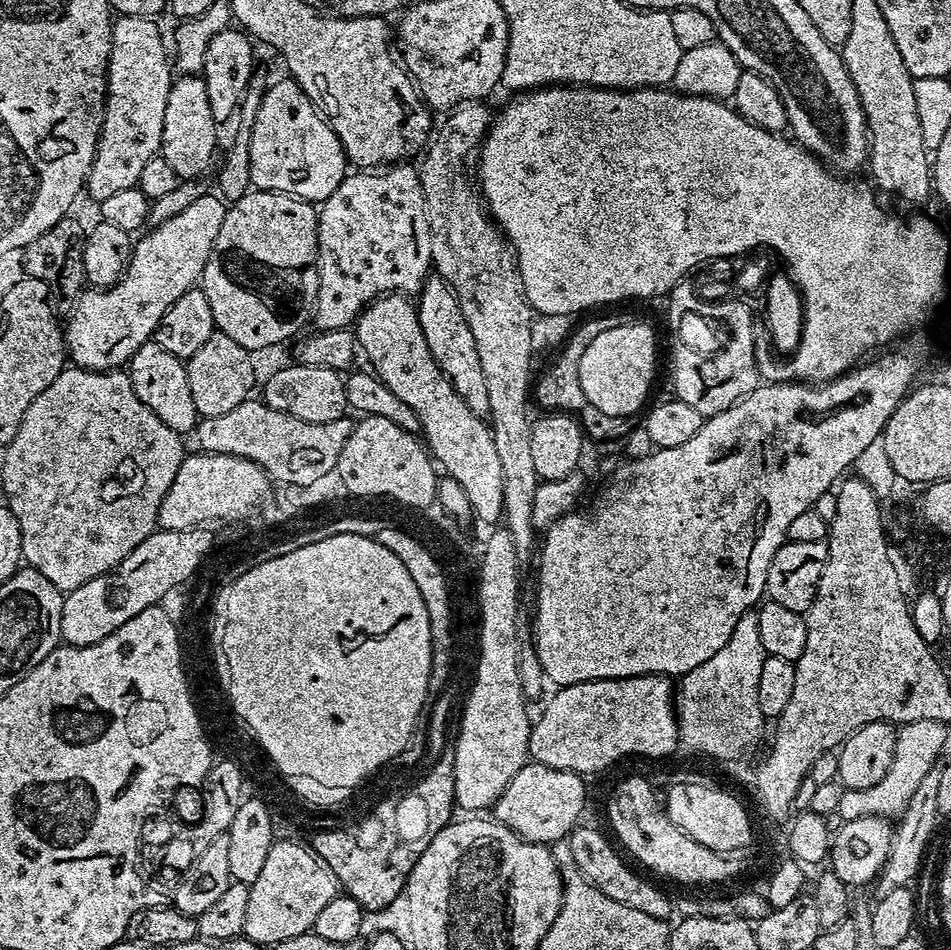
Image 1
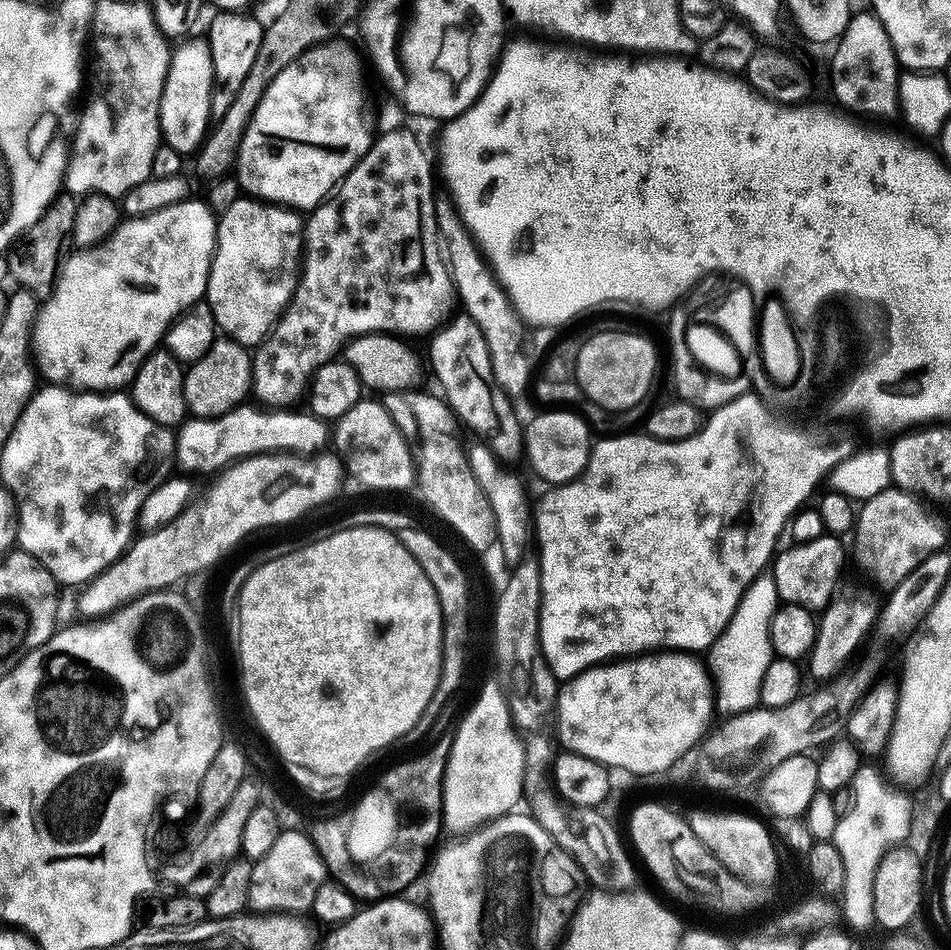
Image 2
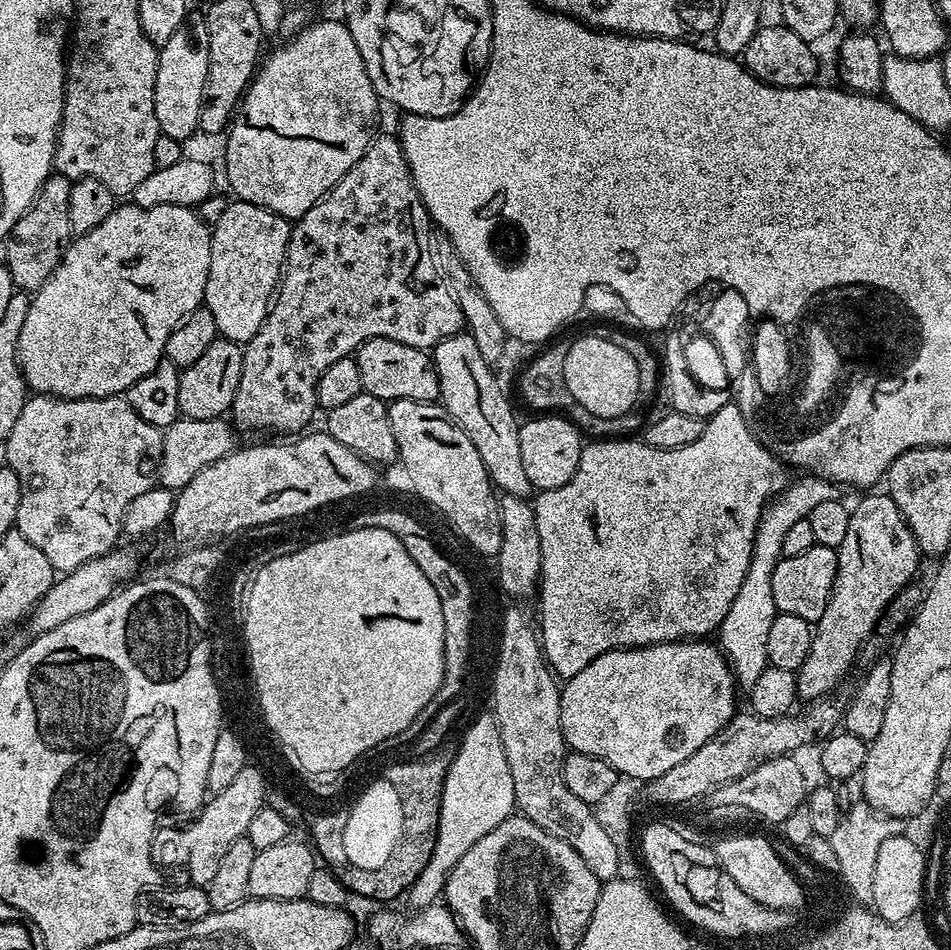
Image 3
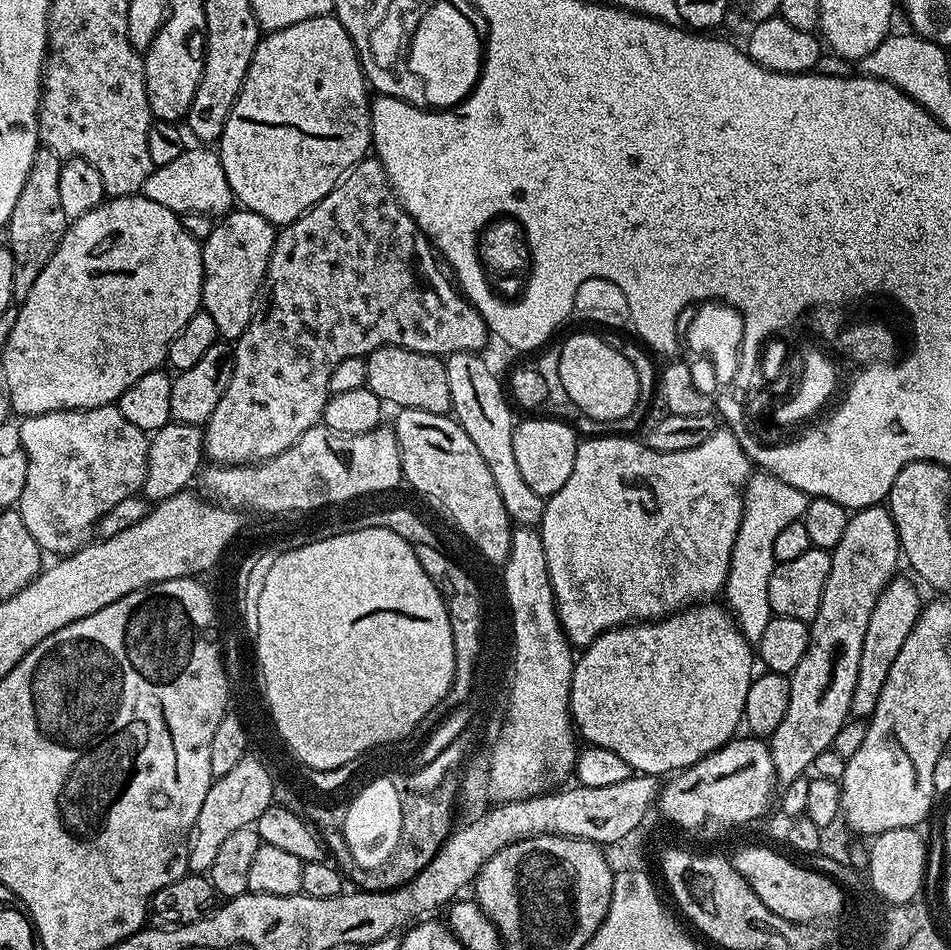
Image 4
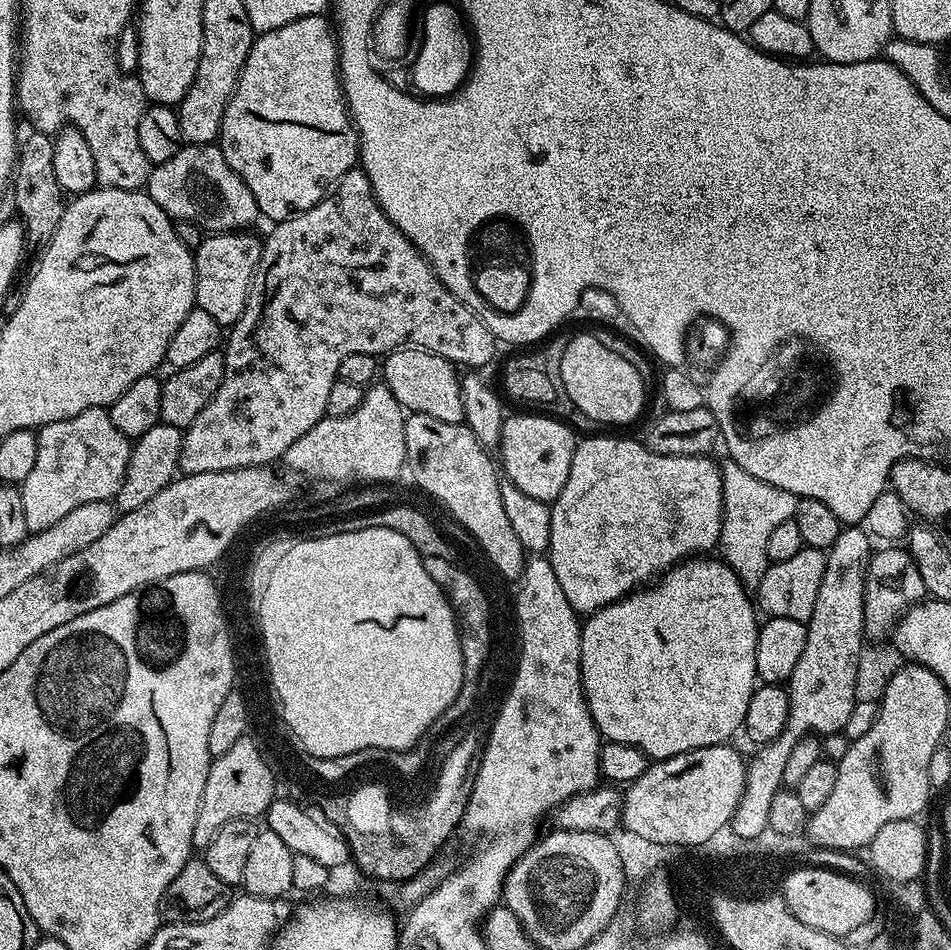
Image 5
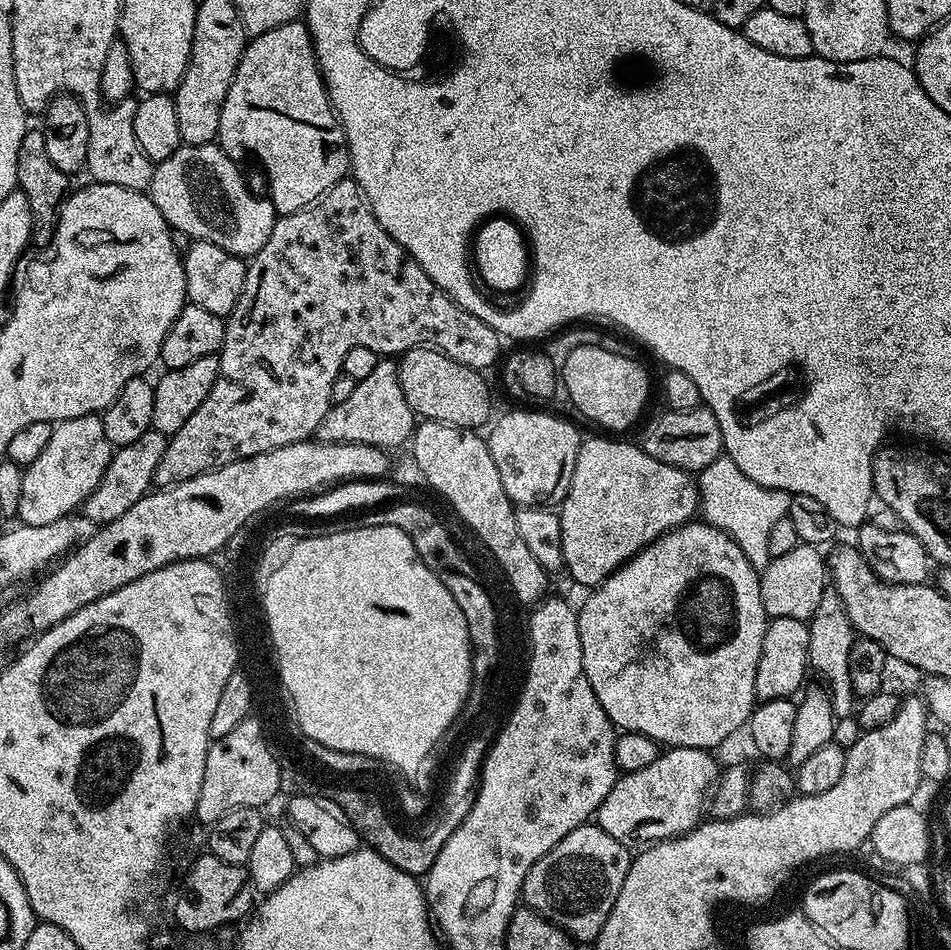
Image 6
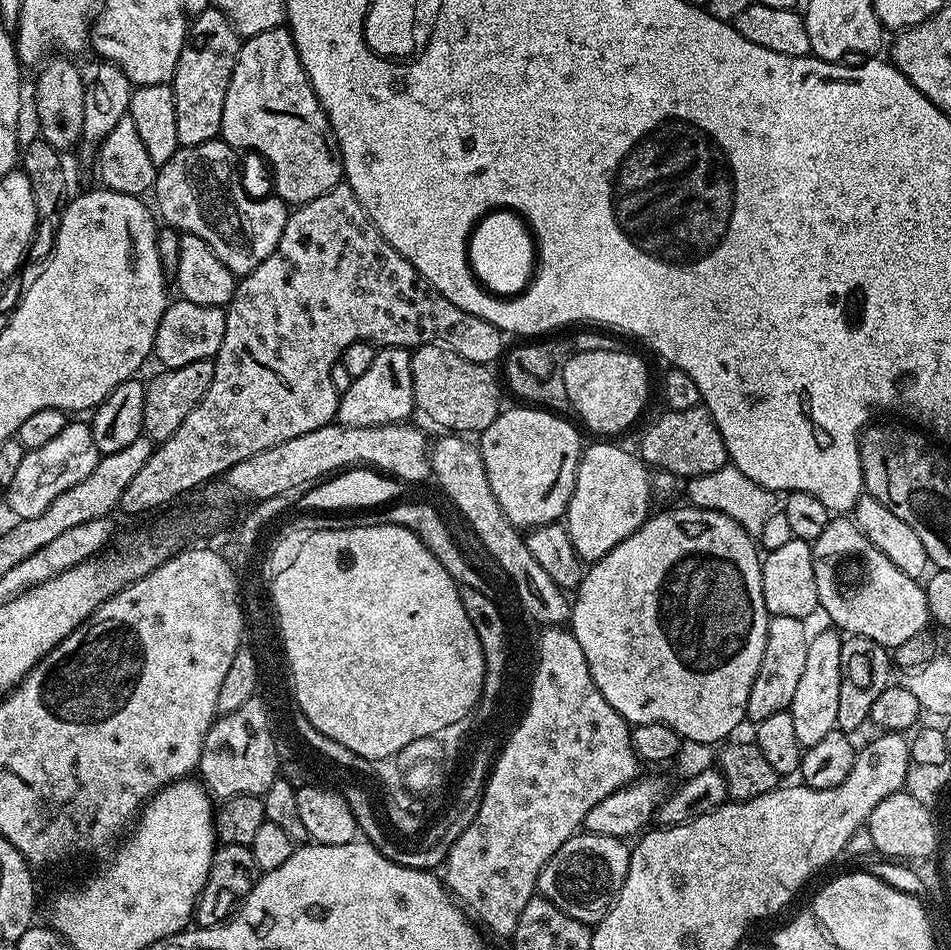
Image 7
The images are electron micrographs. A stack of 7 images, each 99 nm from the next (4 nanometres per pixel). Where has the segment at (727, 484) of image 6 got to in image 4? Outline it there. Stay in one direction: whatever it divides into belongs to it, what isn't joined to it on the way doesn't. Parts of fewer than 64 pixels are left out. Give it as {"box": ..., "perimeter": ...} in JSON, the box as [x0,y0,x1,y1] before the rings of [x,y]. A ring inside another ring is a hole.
{"box":[722,470,810,646],"perimeter":[[[763,470],[749,476],[743,494],[744,513],[738,526],[734,550],[730,554],[730,570],[722,596],[728,599],[727,607],[740,626],[740,633],[747,638],[749,644],[756,646],[774,615],[770,606],[770,574],[777,566],[774,538],[778,538],[778,530],[783,530],[785,526],[790,526],[790,522],[803,517],[810,497],[802,490],[790,486],[790,482],[782,482],[782,478]]]}

